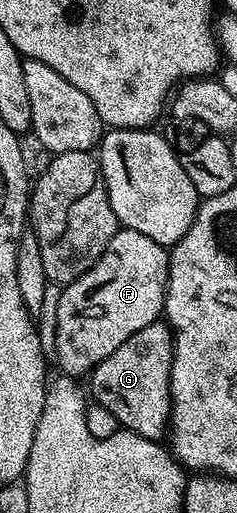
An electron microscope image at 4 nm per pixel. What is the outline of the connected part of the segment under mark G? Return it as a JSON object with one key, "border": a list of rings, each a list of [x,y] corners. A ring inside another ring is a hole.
{"border":[[[157,321],[138,329],[134,337],[122,341],[106,361],[90,373],[90,395],[102,409],[110,409],[118,417],[121,428],[147,439],[165,438],[172,418],[170,369],[172,368],[172,329],[167,322]],[[164,435],[164,436],[163,436]]]}

